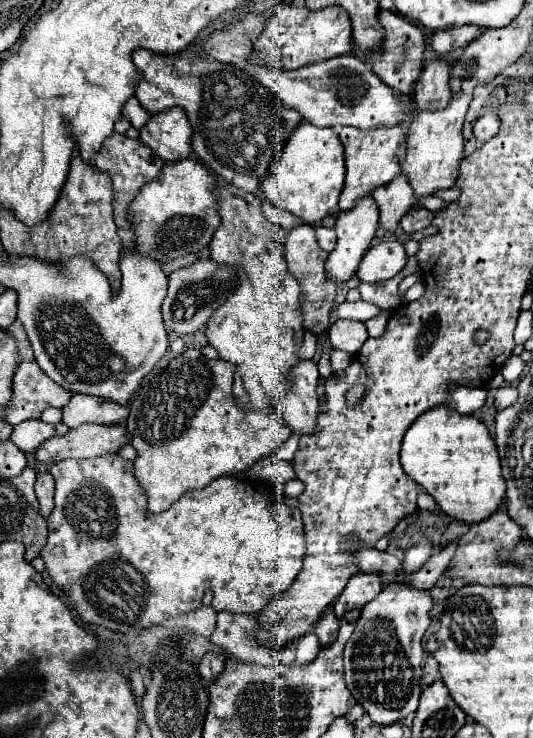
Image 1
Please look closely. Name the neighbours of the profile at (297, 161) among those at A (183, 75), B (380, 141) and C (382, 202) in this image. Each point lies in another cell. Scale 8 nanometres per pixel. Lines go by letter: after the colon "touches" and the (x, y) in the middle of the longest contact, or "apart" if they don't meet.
A: touches (279, 154)
B: touches (344, 168)
C: apart

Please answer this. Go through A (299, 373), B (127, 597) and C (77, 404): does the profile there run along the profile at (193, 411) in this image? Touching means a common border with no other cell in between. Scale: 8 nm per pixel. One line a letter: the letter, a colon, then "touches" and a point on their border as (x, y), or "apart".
A: touches (287, 425)
B: touches (173, 502)
C: touches (128, 413)

